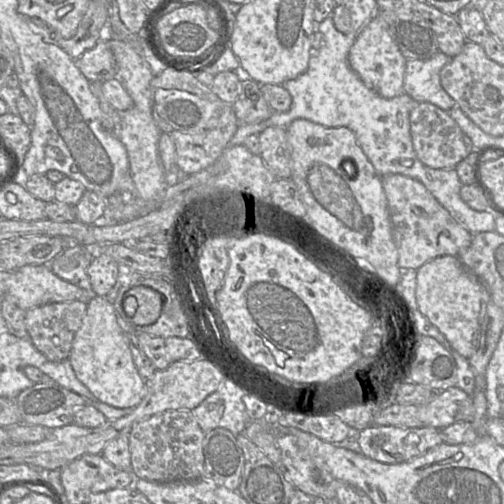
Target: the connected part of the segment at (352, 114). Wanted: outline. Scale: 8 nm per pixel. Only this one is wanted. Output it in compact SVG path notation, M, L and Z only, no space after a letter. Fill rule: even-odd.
M328 16L317 24L317 30L325 36L324 46L315 54L311 55L307 70L298 77L288 80L282 86L290 93L292 98L291 107L286 112L273 112L266 120L258 123L240 124L230 140L229 145L243 143L251 134L259 134L265 128L276 126L287 128L295 119L303 118L325 127L347 127L354 132L357 143L374 166L380 176L389 174L402 174L421 182L435 199L450 213L450 215L472 234L490 232L495 230L496 214L489 211L476 211L471 209L461 198L460 190L462 183L455 168L434 169L424 165L418 158L413 148L410 134L410 112L417 105L411 96L403 92L394 98L384 98L372 89L368 88L359 76L352 70L348 62L348 54L358 33L351 31L348 34L339 32L333 23L332 16Z

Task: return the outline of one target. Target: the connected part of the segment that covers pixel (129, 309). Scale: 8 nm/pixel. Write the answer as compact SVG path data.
M140 285L118 295L114 308L127 322L137 327L149 327L159 319L163 305L163 295L160 292Z

